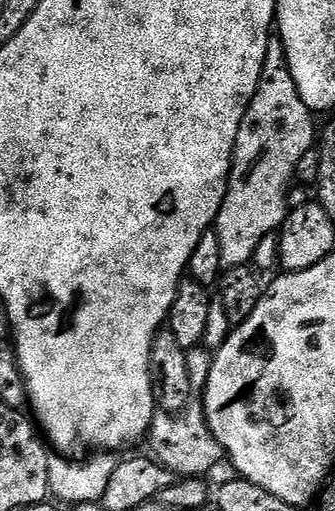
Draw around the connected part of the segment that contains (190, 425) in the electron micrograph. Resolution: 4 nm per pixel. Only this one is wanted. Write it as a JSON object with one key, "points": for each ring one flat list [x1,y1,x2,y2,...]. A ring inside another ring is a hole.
{"points":[[198,398,191,399,183,412,175,414,159,411,150,424,149,444,149,455,178,478,209,477,209,472,224,460,220,442,212,434,206,421,206,411]]}

